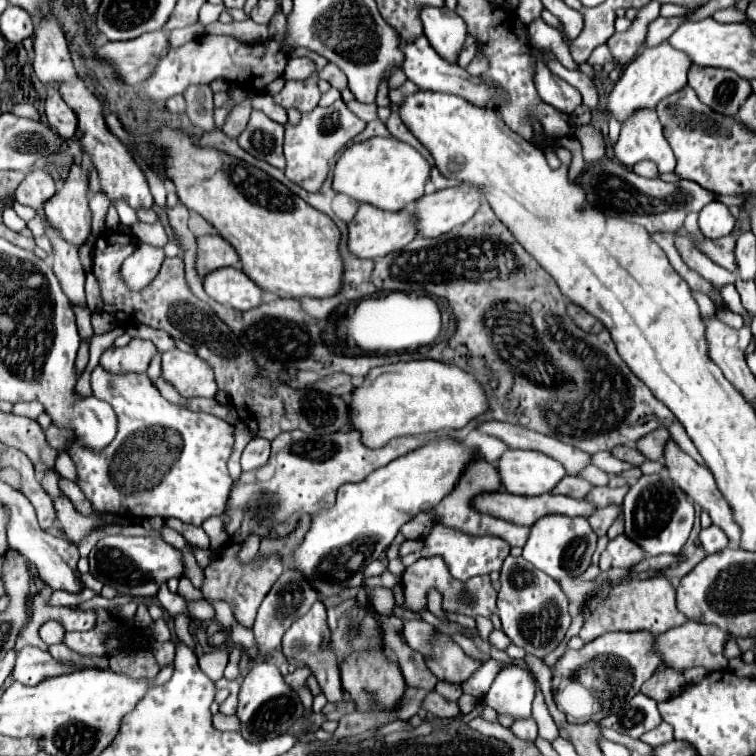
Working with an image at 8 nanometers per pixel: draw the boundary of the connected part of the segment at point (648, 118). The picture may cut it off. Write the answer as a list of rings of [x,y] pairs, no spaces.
[[[653,109],[635,111],[621,123],[621,135],[613,151],[627,167],[633,167],[643,159],[651,159],[657,163],[659,173],[667,173],[667,169],[673,169],[675,165],[673,151],[663,137],[661,123]]]

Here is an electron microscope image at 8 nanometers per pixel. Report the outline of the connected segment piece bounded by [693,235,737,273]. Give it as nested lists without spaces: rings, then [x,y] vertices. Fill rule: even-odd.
[[[727,235],[727,237],[721,237],[721,239],[705,239],[703,243],[699,243],[699,241],[695,241],[693,239],[693,243],[707,255],[707,257],[711,257],[711,261],[715,261],[719,267],[725,267],[727,271],[731,271],[731,273],[737,273],[737,261],[735,261],[735,235]]]

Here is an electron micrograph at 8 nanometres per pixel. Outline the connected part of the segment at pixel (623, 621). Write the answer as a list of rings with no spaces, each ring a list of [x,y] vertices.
[[[651,577],[643,581],[631,579],[613,587],[609,595],[589,613],[579,637],[587,643],[603,635],[605,631],[651,631],[653,635],[659,635],[669,631],[671,627],[679,627],[681,623],[685,623],[685,615],[677,611],[675,587],[665,577]]]

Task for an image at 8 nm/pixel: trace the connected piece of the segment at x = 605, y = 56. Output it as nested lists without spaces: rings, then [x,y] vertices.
[[[599,45],[591,55],[589,55],[589,59],[587,59],[587,63],[589,65],[603,65],[605,61],[613,61],[613,57],[611,57],[611,53],[609,53],[609,49],[607,49],[607,45]]]

